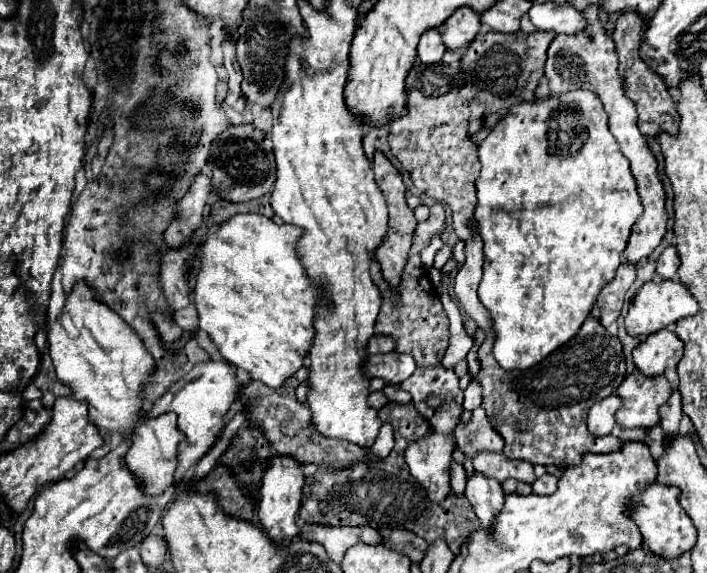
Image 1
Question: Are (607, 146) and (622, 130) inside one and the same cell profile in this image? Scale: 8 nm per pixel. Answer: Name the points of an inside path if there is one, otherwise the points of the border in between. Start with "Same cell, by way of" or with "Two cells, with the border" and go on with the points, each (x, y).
Two cells, with the border (600, 98), (608, 115), (609, 129), (617, 140), (623, 155), (629, 159), (630, 168), (634, 176)

